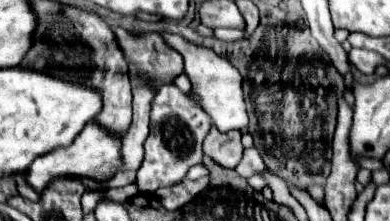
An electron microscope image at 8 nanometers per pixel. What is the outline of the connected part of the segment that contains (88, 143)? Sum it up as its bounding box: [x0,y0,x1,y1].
[24,121,120,193]

